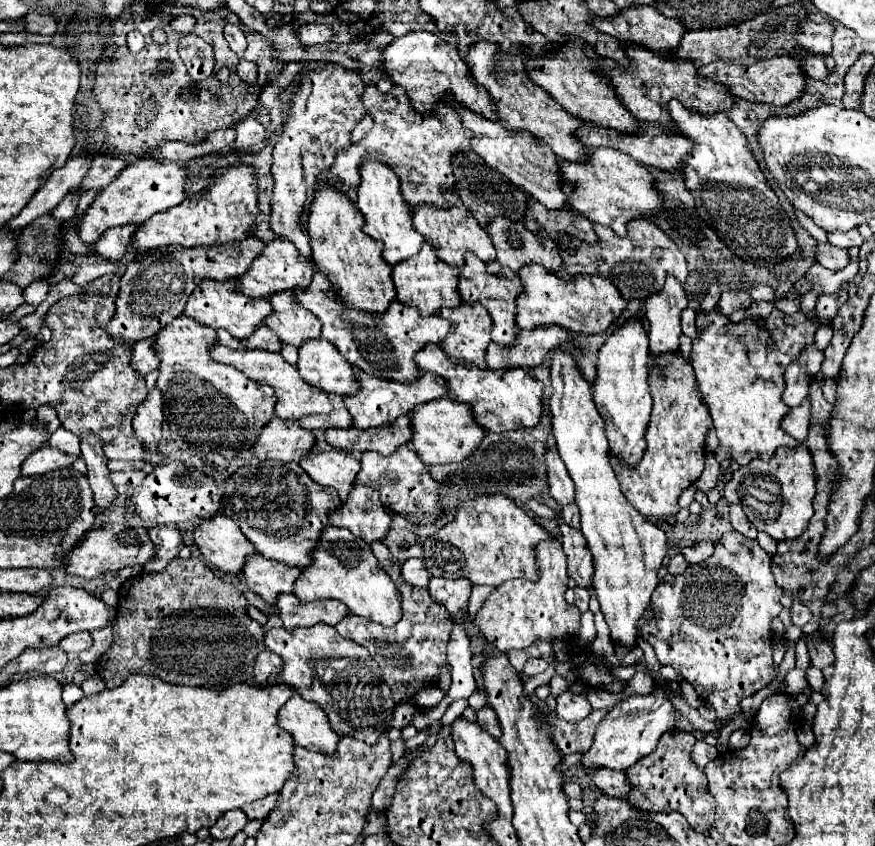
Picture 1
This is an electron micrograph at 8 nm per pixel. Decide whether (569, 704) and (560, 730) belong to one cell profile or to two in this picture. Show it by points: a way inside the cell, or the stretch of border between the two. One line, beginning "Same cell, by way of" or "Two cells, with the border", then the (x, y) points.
Two cells, with the border (555, 714), (559, 718), (562, 718), (567, 722), (578, 722), (579, 720), (584, 720), (585, 718), (587, 718), (587, 716), (589, 716), (592, 710)

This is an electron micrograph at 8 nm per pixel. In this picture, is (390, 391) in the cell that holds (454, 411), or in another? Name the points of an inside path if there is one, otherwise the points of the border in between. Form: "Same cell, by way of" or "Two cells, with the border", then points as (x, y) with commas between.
Two cells, with the border (409, 415), (417, 406), (420, 406), (421, 404), (426, 404), (432, 402), (433, 400), (440, 400), (444, 397), (450, 397)

